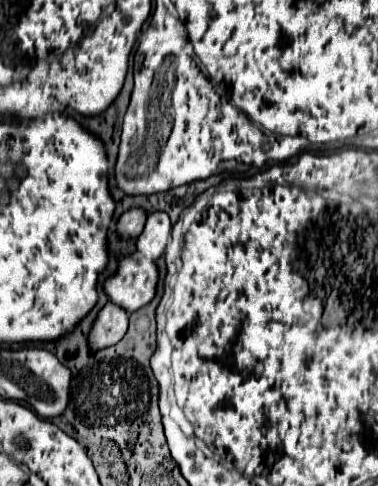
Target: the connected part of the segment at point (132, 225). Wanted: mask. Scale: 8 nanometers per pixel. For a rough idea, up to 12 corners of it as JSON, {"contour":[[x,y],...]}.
{"contour":[[125,211],[113,227],[121,239],[133,239],[143,231],[145,211]]}

